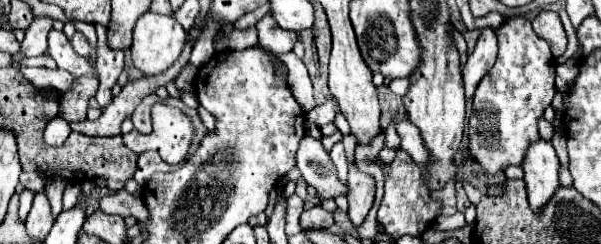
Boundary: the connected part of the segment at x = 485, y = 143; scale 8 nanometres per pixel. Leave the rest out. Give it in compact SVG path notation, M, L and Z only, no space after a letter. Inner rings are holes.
M511 17L507 19L497 31L499 39L499 55L493 65L493 69L479 81L475 99L473 99L473 113L469 119L469 151L473 159L483 167L487 173L497 173L505 169L509 163L519 165L527 143L531 139L537 139L537 119L543 115L543 111L551 105L551 99L555 97L555 61L549 51L549 45L545 39L537 37L535 31L531 29L531 21L521 19L521 17Z

